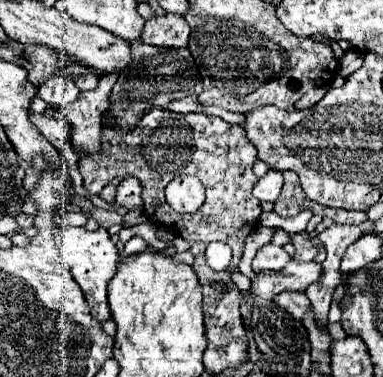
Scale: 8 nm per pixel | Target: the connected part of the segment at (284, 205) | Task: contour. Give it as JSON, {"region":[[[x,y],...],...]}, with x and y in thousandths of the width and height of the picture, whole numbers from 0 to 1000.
{"region":[[[736,456],[736,467],[742,467],[742,499],[736,499],[736,515],[731,515],[726,536],[715,541],[715,562],[731,568],[736,578],[752,578],[752,573],[768,573],[768,568],[789,562],[794,552],[820,552],[820,541],[815,546],[789,541],[799,515],[783,493],[778,467],[768,456]]]}

